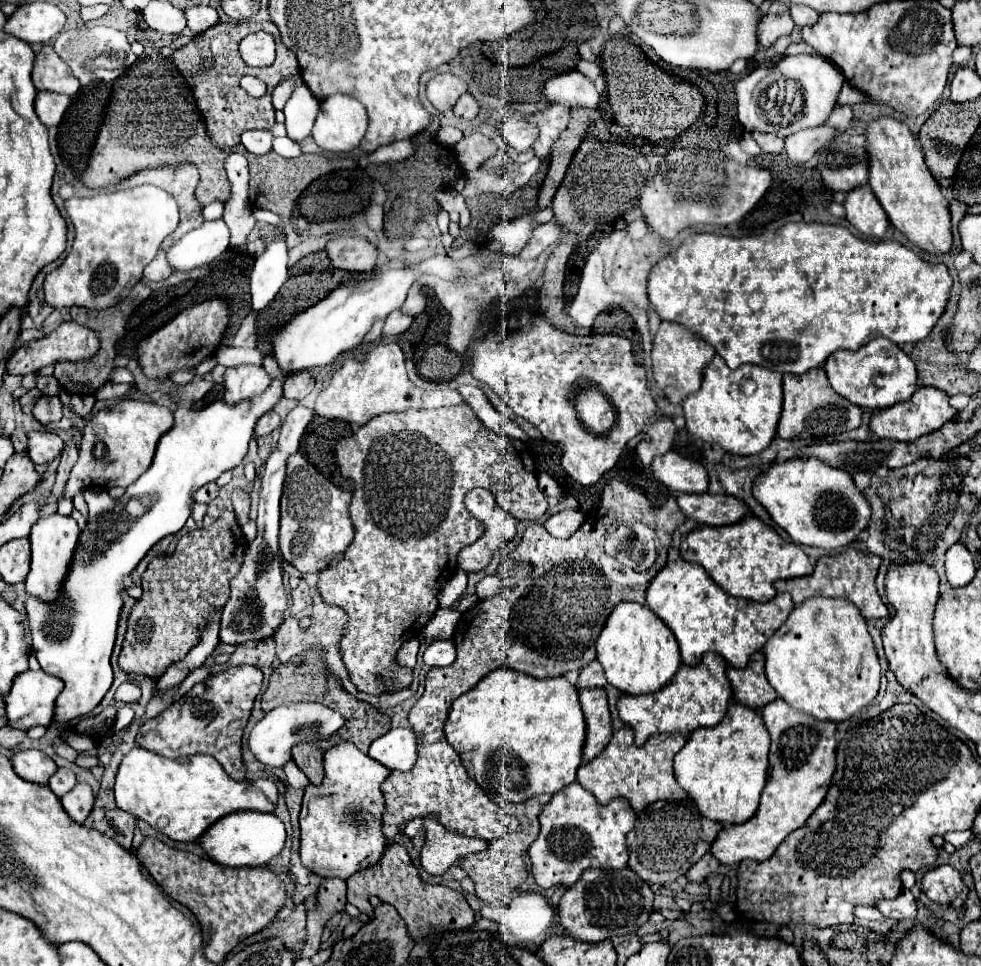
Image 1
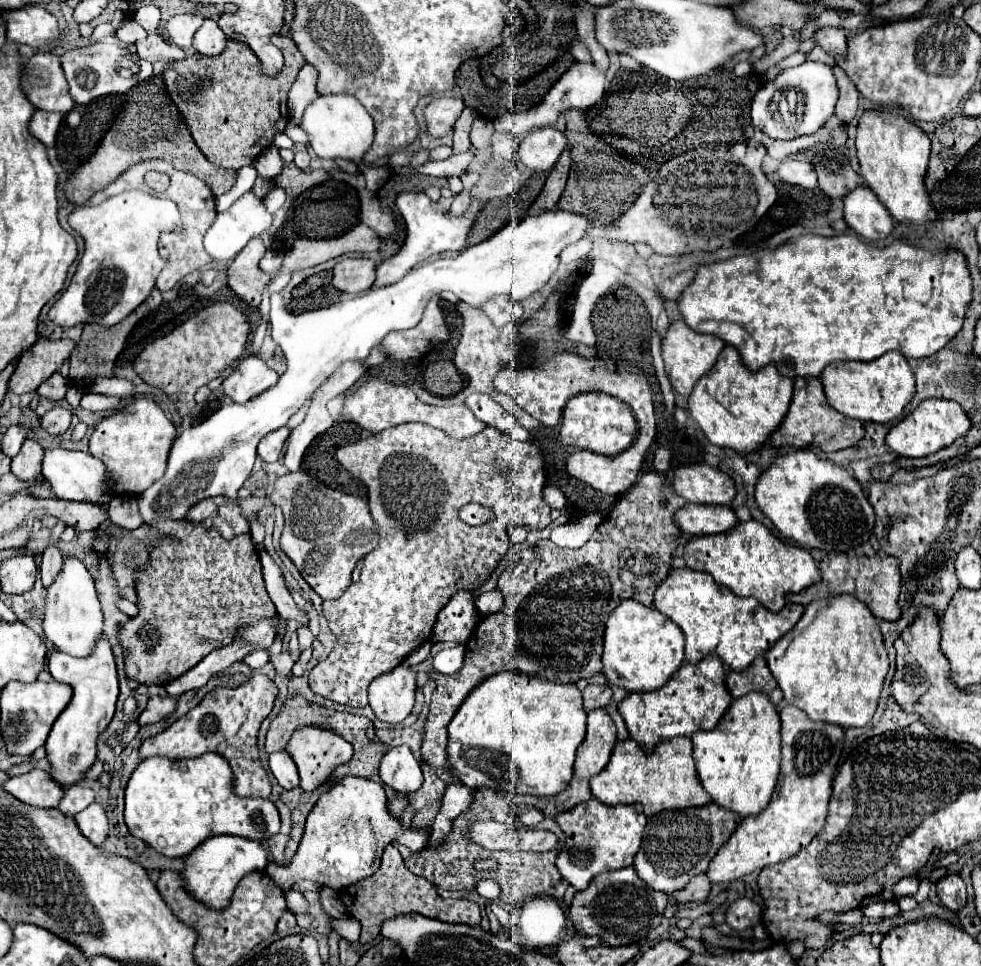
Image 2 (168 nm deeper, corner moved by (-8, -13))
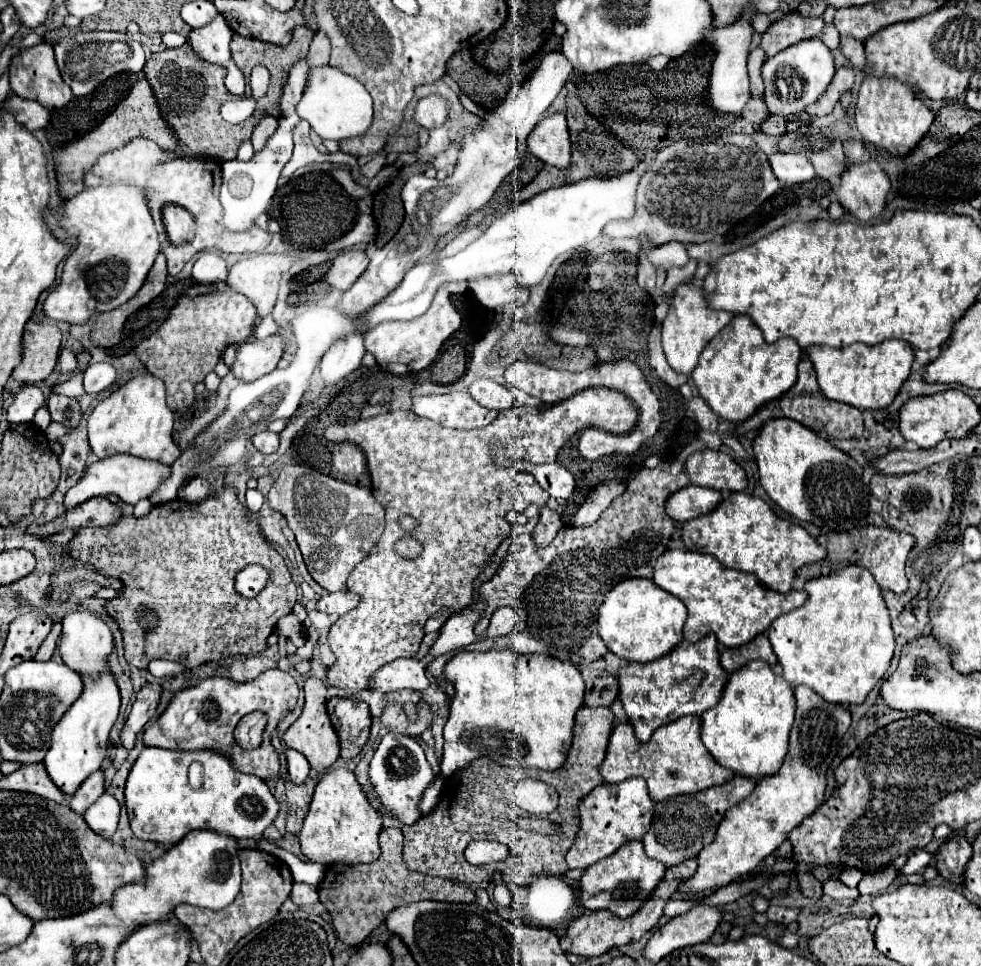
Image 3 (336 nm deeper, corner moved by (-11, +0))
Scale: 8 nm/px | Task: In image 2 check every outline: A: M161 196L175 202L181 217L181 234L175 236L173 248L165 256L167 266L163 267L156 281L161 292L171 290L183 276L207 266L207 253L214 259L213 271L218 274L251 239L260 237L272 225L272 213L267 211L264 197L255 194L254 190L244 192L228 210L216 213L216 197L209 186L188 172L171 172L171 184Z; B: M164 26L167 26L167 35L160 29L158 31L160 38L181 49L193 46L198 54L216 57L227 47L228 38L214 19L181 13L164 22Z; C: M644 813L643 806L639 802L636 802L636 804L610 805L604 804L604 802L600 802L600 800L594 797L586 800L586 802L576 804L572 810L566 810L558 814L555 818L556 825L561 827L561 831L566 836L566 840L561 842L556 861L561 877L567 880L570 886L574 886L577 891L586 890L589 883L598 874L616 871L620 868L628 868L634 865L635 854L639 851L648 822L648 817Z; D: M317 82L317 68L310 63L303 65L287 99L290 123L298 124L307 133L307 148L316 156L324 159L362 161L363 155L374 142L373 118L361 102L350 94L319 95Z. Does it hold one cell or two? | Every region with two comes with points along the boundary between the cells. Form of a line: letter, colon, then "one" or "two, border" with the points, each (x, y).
A: two, border (216, 213), (215, 218), (203, 237), (203, 246), (207, 252)
B: two, border (206, 19), (196, 30), (191, 42), (192, 45)
C: one
D: two, border (320, 95), (304, 110), (298, 123)

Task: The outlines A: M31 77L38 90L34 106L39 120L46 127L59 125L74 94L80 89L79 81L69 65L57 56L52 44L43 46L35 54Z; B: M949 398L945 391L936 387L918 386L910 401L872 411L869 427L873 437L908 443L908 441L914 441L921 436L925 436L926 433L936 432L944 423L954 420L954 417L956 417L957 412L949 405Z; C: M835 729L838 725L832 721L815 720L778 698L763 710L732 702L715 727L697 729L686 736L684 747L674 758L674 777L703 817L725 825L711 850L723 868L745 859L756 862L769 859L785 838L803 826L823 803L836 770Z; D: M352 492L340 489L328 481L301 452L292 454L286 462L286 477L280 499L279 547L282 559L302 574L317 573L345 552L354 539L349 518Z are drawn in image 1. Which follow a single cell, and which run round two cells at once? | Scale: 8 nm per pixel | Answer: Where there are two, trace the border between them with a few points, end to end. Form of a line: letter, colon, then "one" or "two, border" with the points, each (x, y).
A: two, border (38, 91), (51, 90), (63, 92), (72, 97)
B: one
C: two, border (760, 710), (759, 714), (769, 735), (766, 781), (754, 813), (743, 822), (725, 825)
D: one

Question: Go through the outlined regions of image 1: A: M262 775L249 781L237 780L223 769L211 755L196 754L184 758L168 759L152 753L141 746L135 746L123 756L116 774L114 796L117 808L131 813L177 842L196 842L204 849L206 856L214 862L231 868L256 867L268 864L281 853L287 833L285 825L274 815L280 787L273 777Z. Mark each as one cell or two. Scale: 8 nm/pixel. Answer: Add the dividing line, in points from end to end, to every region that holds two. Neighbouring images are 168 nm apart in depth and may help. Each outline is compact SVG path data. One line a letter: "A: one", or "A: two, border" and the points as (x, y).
A: two, border (272, 813), (249, 809), (236, 810), (225, 814), (198, 840)

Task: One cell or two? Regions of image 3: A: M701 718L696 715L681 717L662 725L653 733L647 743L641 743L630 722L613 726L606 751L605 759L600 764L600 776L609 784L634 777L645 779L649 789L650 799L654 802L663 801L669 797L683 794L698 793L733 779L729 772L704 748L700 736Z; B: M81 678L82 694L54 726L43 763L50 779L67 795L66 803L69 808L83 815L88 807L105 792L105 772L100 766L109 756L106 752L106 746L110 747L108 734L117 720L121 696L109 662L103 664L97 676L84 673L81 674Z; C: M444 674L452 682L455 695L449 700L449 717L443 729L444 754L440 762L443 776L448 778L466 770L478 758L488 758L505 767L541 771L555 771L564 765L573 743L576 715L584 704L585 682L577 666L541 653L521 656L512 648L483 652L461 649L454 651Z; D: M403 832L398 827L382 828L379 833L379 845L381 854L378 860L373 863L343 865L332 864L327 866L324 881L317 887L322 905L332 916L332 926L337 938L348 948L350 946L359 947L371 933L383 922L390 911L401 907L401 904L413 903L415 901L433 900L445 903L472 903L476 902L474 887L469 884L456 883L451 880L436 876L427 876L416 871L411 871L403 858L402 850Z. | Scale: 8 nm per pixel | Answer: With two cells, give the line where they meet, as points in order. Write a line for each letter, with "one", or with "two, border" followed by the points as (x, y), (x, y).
A: one
B: two, border (100, 770), (95, 770), (68, 797)
C: one
D: one

